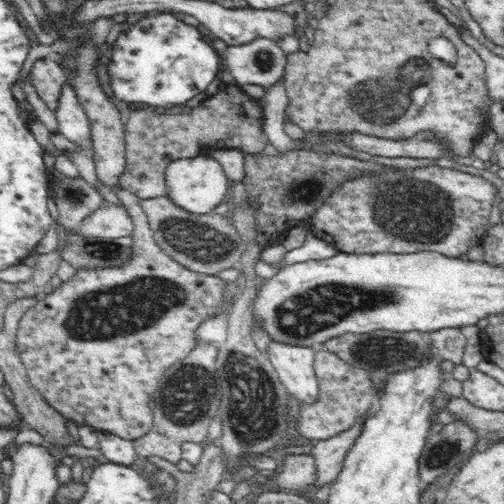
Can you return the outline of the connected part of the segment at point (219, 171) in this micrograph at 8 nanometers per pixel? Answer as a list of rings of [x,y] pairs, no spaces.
[[[206,153],[171,162],[164,172],[164,180],[166,196],[188,212],[208,214],[223,202],[229,202],[232,181],[226,175],[224,166]]]

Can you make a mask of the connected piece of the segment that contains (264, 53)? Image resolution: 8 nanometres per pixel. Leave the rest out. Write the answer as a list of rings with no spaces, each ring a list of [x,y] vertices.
[[[258,38],[244,46],[227,46],[227,63],[237,84],[259,84],[265,89],[283,80],[288,53],[278,43]]]

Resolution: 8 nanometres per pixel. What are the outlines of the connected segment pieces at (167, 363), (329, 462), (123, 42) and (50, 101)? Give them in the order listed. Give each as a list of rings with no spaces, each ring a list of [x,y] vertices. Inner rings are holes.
[[[117,186],[113,190],[117,194],[119,201],[128,209],[128,214],[134,219],[135,232],[132,238],[132,256],[122,264],[122,266],[112,266],[110,268],[82,268],[66,282],[61,282],[60,285],[54,287],[52,292],[47,294],[46,298],[40,300],[33,308],[30,308],[24,316],[19,320],[16,338],[18,347],[20,347],[20,360],[24,364],[24,369],[27,370],[28,381],[33,382],[34,386],[44,400],[52,405],[60,414],[67,418],[76,420],[76,424],[88,424],[100,430],[108,430],[120,438],[125,438],[129,441],[134,441],[145,434],[148,434],[154,426],[154,412],[151,407],[152,394],[157,390],[158,384],[162,381],[164,374],[168,368],[171,368],[176,362],[184,360],[196,346],[199,345],[198,330],[200,326],[218,316],[221,311],[225,310],[225,303],[228,296],[235,296],[240,292],[241,284],[228,282],[216,276],[205,276],[197,274],[195,271],[189,270],[187,267],[180,266],[180,263],[172,261],[166,253],[161,250],[161,247],[154,239],[154,232],[150,229],[144,207],[141,204],[141,198],[136,196],[132,191],[124,187]]]
[[[368,415],[360,416],[356,424],[347,430],[333,436],[332,438],[322,440],[313,447],[314,457],[316,457],[315,482],[318,488],[326,482],[334,482],[344,466],[344,458],[348,456],[349,450],[352,450],[353,444],[356,444],[356,438],[360,436],[360,430],[364,430],[364,418]]]
[[[164,12],[140,20],[128,34],[116,40],[114,60],[108,70],[116,98],[148,106],[174,106],[186,104],[186,100],[206,90],[218,72],[218,54],[197,28],[186,26],[172,13]]]
[[[56,56],[38,60],[30,71],[38,95],[50,110],[56,112],[62,90],[67,84],[67,73]]]

